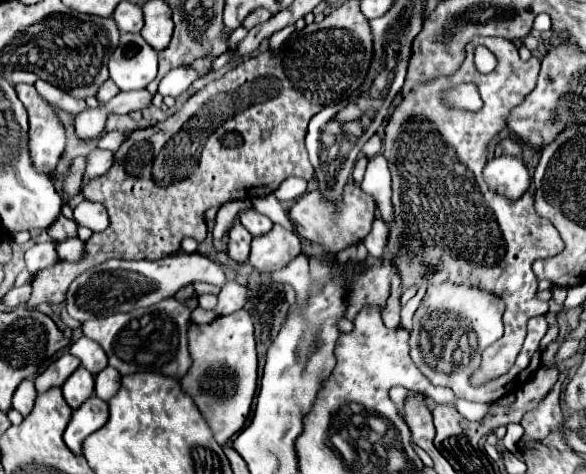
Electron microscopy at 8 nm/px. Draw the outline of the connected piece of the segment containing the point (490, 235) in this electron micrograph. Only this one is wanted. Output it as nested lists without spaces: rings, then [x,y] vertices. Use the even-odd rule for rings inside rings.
[[[474,37],[466,45],[466,59],[460,65],[460,69],[452,77],[436,77],[426,83],[418,83],[410,93],[402,97],[402,103],[394,109],[384,131],[384,157],[388,159],[392,173],[392,209],[394,209],[394,219],[388,223],[390,235],[386,251],[390,253],[392,257],[390,265],[400,275],[402,283],[406,287],[418,287],[428,271],[444,271],[446,281],[454,285],[460,285],[462,281],[474,283],[476,287],[494,293],[506,303],[504,335],[486,349],[486,359],[482,359],[480,369],[474,371],[472,375],[474,383],[484,383],[488,379],[500,377],[514,365],[514,359],[526,337],[528,319],[534,315],[548,313],[548,303],[536,297],[538,279],[532,273],[532,263],[536,259],[554,257],[562,251],[562,239],[558,229],[548,219],[536,213],[534,195],[530,191],[526,191],[520,199],[510,201],[508,197],[492,191],[482,179],[482,169],[488,161],[486,157],[488,143],[506,127],[506,117],[510,115],[510,111],[518,107],[524,101],[524,97],[534,89],[538,69],[540,61],[534,57],[530,61],[522,61],[512,41],[500,37]],[[476,45],[486,45],[498,59],[496,69],[488,75],[478,73],[474,67],[472,51]],[[466,81],[478,85],[478,91],[484,101],[482,109],[476,113],[446,109],[440,103],[440,91],[448,85],[458,85]]]

